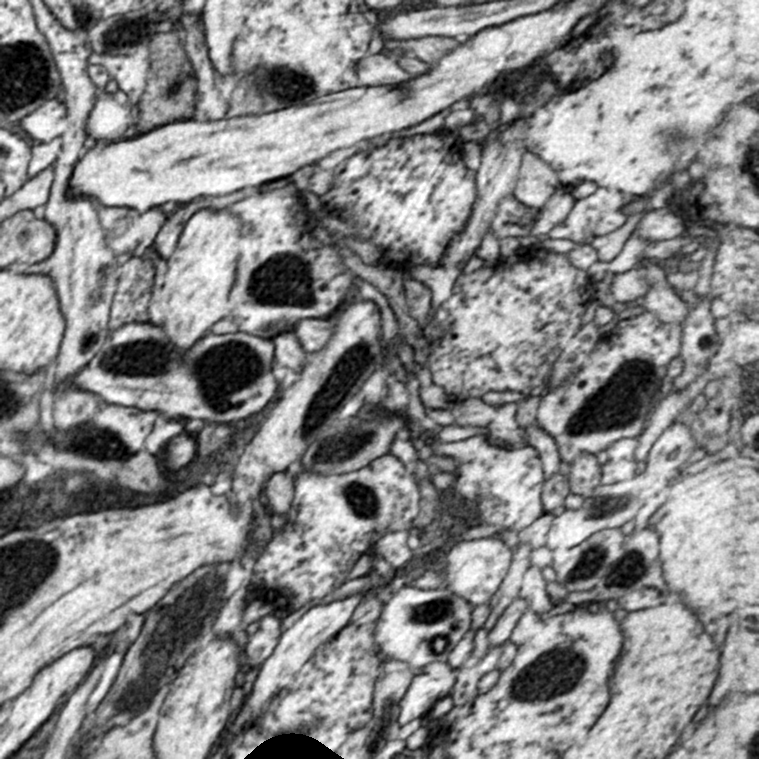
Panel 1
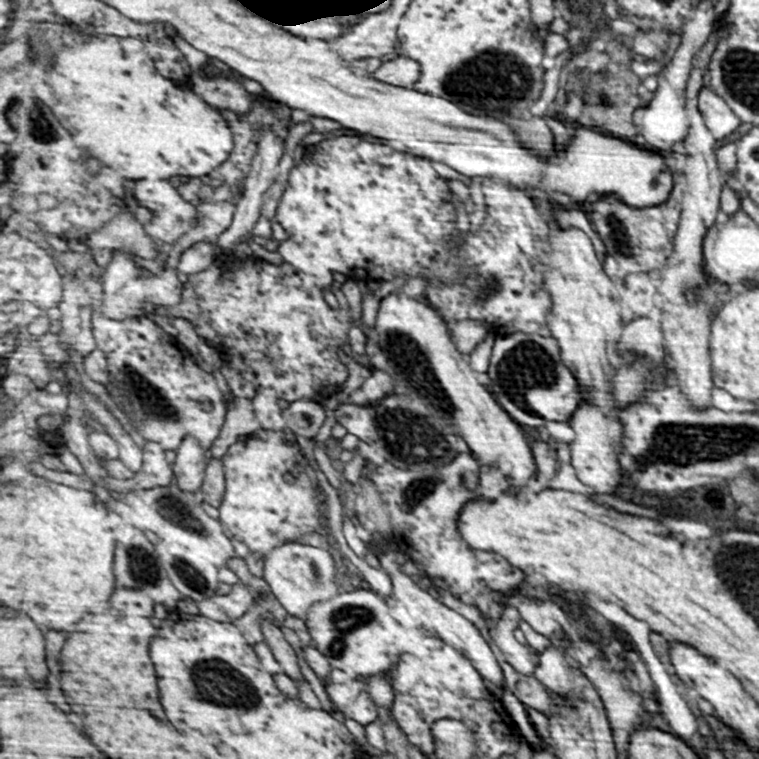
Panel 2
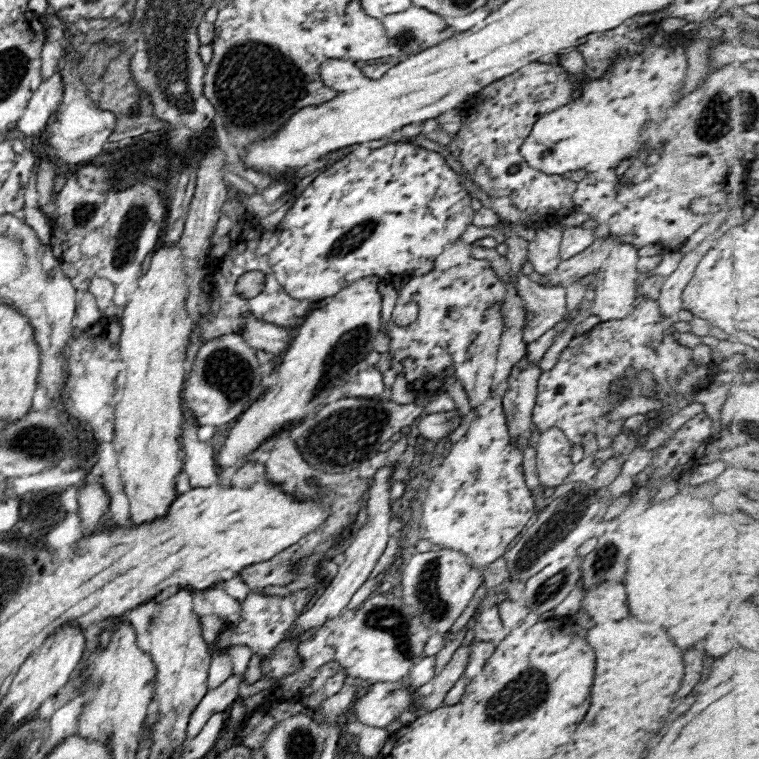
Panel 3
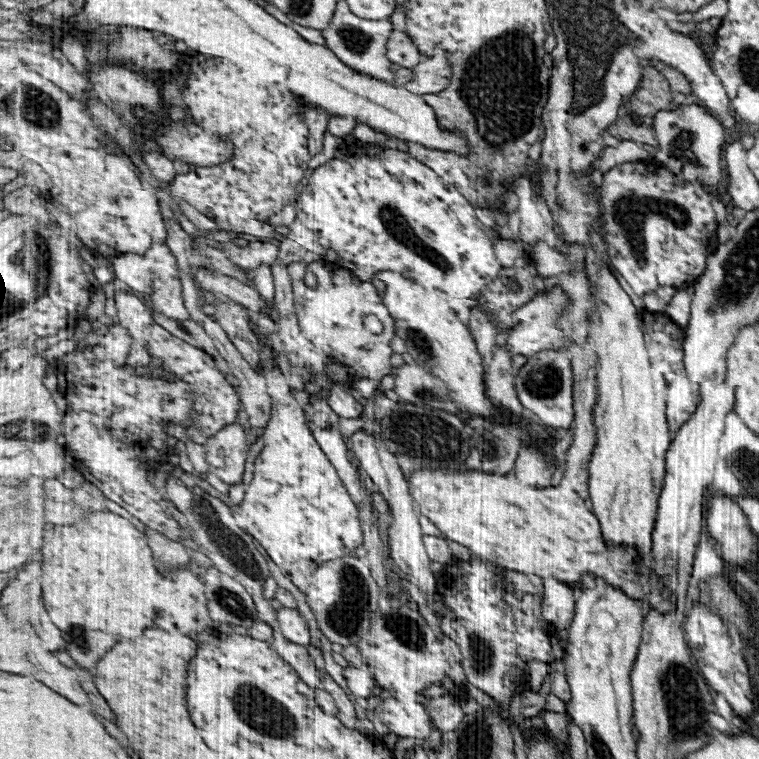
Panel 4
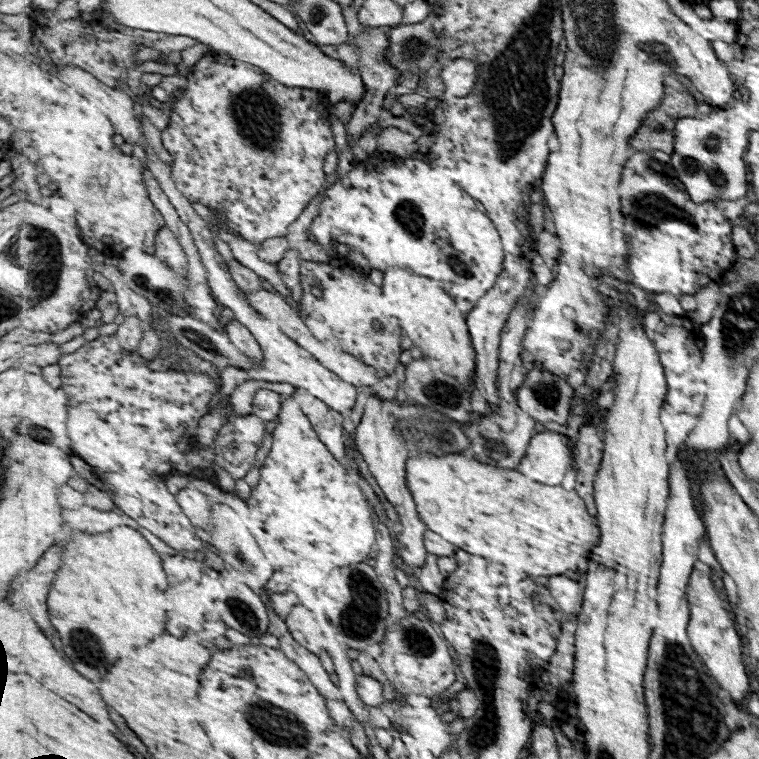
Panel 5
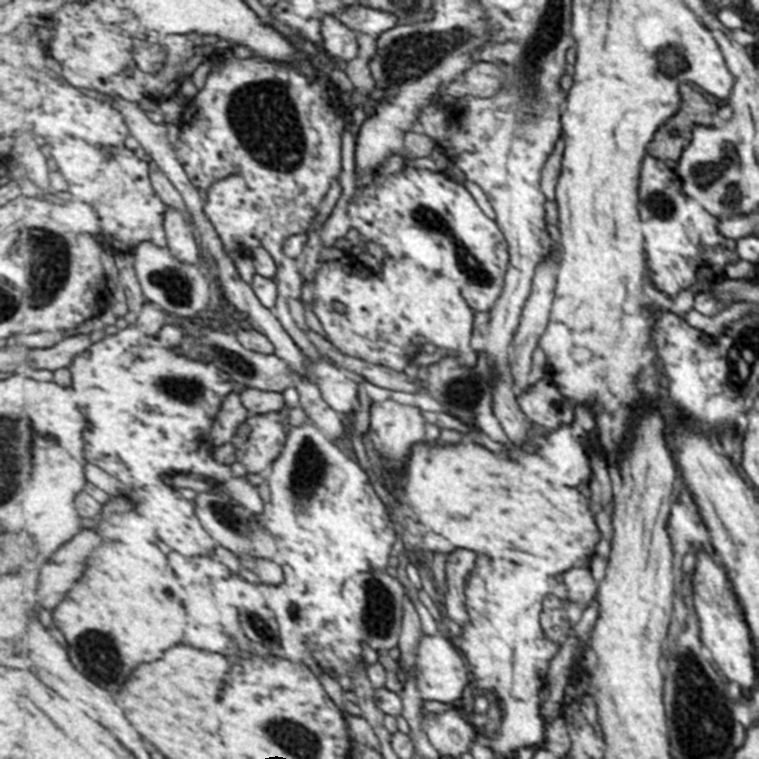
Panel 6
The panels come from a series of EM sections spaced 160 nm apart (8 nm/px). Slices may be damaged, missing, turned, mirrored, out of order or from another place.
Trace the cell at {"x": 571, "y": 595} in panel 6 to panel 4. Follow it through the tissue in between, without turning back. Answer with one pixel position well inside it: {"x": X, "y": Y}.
{"x": 559, "y": 607}

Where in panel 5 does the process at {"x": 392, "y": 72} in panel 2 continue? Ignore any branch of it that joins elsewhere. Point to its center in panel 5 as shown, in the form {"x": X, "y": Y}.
{"x": 460, "y": 77}

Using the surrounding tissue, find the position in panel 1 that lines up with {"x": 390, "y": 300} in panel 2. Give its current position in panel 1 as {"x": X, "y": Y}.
{"x": 368, "y": 300}

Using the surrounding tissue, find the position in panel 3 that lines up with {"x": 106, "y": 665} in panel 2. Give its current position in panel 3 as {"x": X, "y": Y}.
{"x": 652, "y": 665}

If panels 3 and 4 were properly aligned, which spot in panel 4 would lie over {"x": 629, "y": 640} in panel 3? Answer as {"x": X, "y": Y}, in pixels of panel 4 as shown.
{"x": 135, "y": 642}

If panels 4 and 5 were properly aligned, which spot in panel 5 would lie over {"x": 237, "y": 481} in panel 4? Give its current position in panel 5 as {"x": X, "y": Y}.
{"x": 231, "y": 479}

